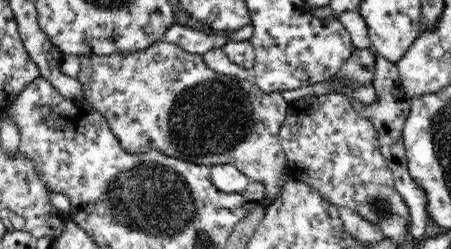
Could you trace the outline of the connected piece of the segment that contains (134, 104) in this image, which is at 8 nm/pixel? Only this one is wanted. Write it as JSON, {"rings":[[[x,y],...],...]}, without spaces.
{"rings":[[[163,39],[152,42],[152,45],[149,45],[146,49],[135,52],[116,50],[114,53],[108,55],[91,54],[90,57],[93,65],[93,72],[91,78],[83,86],[83,98],[94,110],[104,114],[108,125],[112,128],[112,132],[116,134],[116,137],[120,140],[120,144],[122,144],[122,148],[124,148],[126,152],[141,154],[148,150],[156,149],[164,154],[168,154],[170,157],[182,158],[182,160],[198,165],[215,166],[218,164],[232,164],[236,166],[240,172],[246,174],[250,181],[264,184],[264,192],[266,192],[265,198],[270,196],[270,198],[276,199],[280,190],[283,188],[283,183],[290,177],[289,174],[286,174],[286,156],[284,155],[284,150],[278,135],[278,131],[280,131],[280,127],[282,127],[282,123],[284,123],[284,117],[286,117],[287,111],[287,102],[283,99],[281,92],[273,92],[266,95],[266,101],[264,101],[264,99],[260,99],[264,93],[255,83],[250,82],[246,78],[215,73],[215,71],[212,71],[204,63],[201,55],[188,53],[179,45],[166,42]]]}

